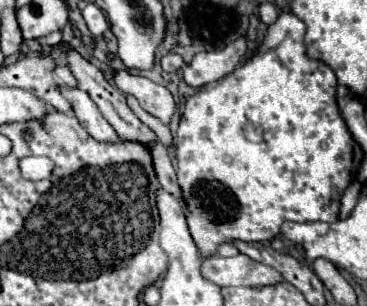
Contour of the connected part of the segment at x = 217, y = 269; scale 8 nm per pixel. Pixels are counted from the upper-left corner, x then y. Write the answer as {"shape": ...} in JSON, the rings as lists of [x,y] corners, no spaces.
{"shape":[[[246,255],[238,257],[208,257],[202,261],[202,275],[216,283],[218,287],[264,287],[264,285],[278,285],[284,277],[264,263],[252,261]]]}

